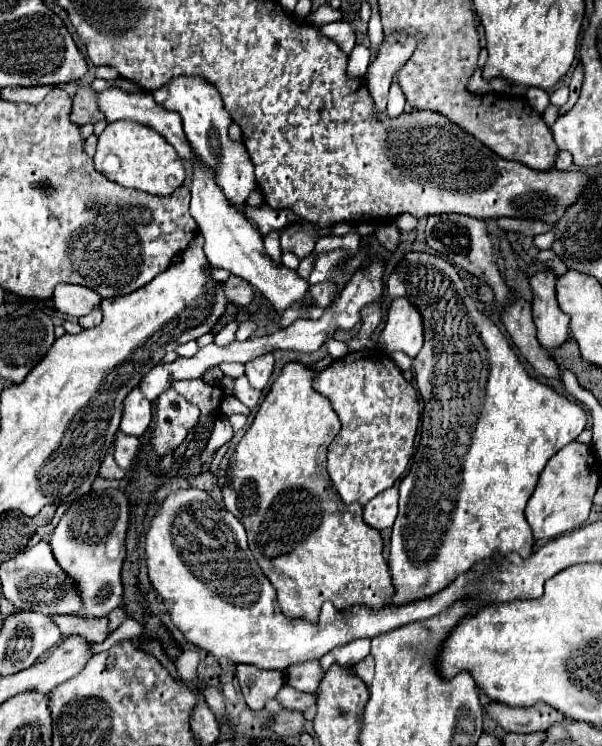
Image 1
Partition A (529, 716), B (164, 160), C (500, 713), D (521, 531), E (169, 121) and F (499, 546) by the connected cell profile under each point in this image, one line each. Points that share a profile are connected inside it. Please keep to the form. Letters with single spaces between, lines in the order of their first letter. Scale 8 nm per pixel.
A C
B
D F
E

